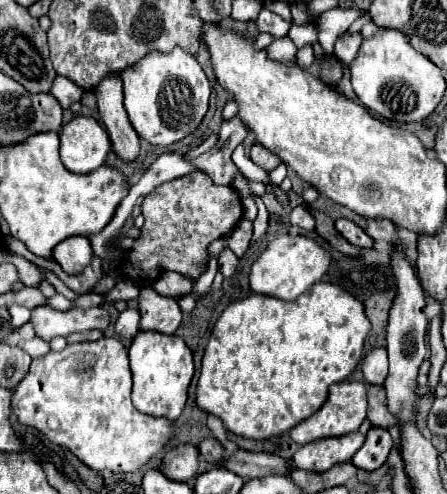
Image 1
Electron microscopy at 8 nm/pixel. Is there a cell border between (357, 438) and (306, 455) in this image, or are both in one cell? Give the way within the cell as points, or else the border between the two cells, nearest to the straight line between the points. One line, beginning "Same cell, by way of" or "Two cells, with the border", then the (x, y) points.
Same cell, by way of (352, 446), (306, 457)

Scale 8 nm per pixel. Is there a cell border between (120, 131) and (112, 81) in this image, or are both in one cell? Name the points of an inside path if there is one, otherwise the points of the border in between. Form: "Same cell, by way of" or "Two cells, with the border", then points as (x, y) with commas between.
Same cell, by way of (121, 129)

